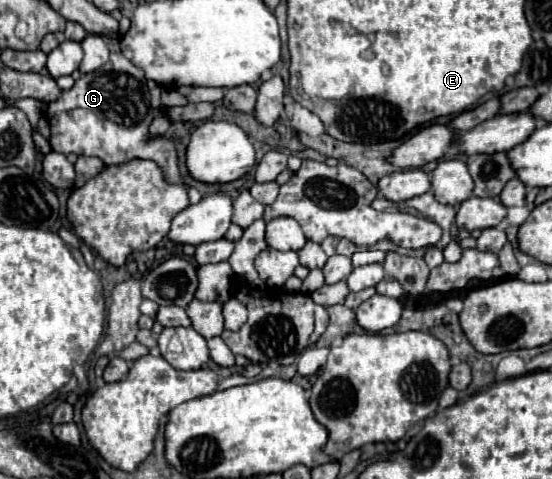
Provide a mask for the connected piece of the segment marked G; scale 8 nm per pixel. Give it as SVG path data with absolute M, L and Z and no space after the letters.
M111 53L111 59L103 67L81 75L69 91L61 91L55 101L47 103L45 117L51 125L51 149L57 153L93 155L105 165L119 165L133 157L153 159L165 171L167 181L181 181L173 141L149 137L155 111L149 103L147 79L143 71L121 53Z

